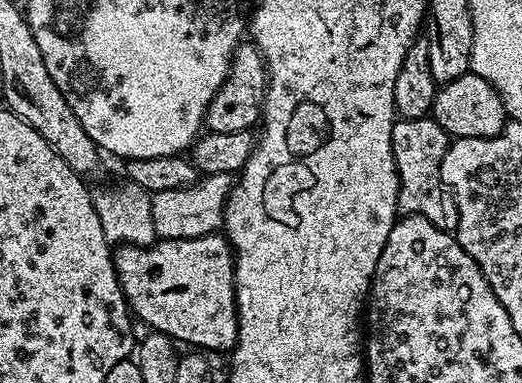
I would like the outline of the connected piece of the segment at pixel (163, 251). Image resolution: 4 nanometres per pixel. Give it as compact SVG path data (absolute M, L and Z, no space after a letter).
M212 233L196 239L161 239L155 241L153 246L132 246L122 244L113 251L114 270L118 274L118 283L122 286L122 294L126 297L126 304L130 313L137 321L144 323L151 331L159 334L167 334L175 343L187 342L187 347L201 348L203 351L233 351L238 339L238 309L236 308L236 296L234 295L234 249L230 247L230 239L221 233Z

